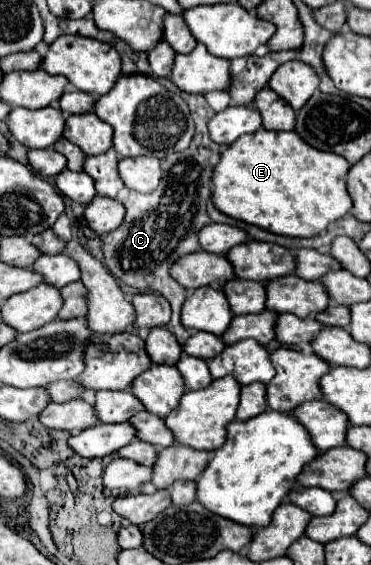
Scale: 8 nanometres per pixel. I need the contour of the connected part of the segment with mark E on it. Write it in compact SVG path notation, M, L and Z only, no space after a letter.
M260 129L250 135L242 135L228 149L220 153L220 161L212 175L212 203L214 207L248 225L256 225L264 231L288 237L314 237L326 227L346 215L352 209L352 199L346 191L346 173L350 163L342 155L318 151L304 143L296 131L266 131Z

